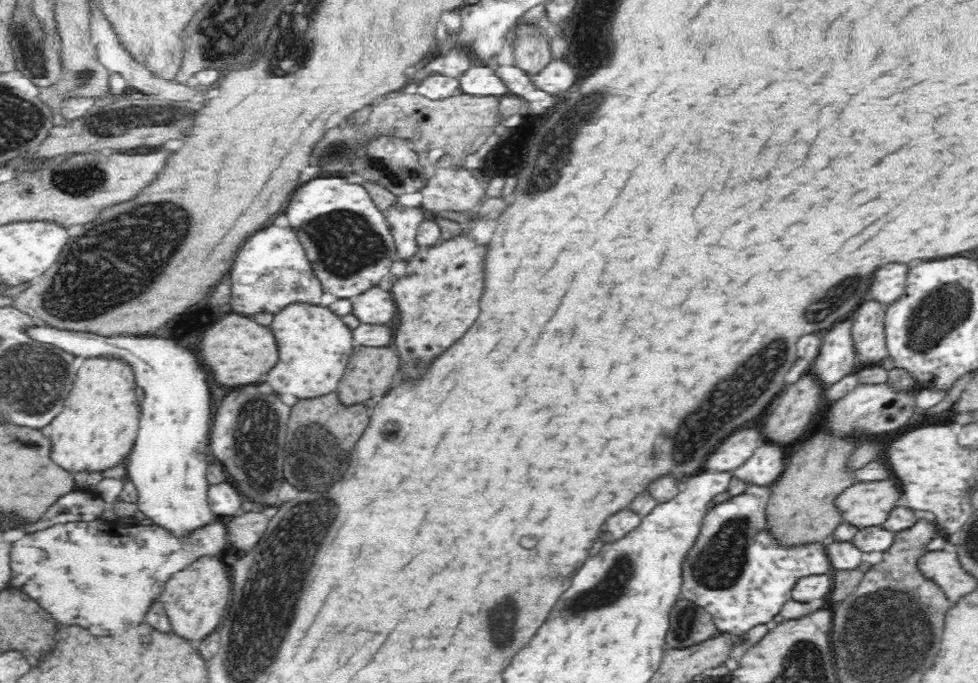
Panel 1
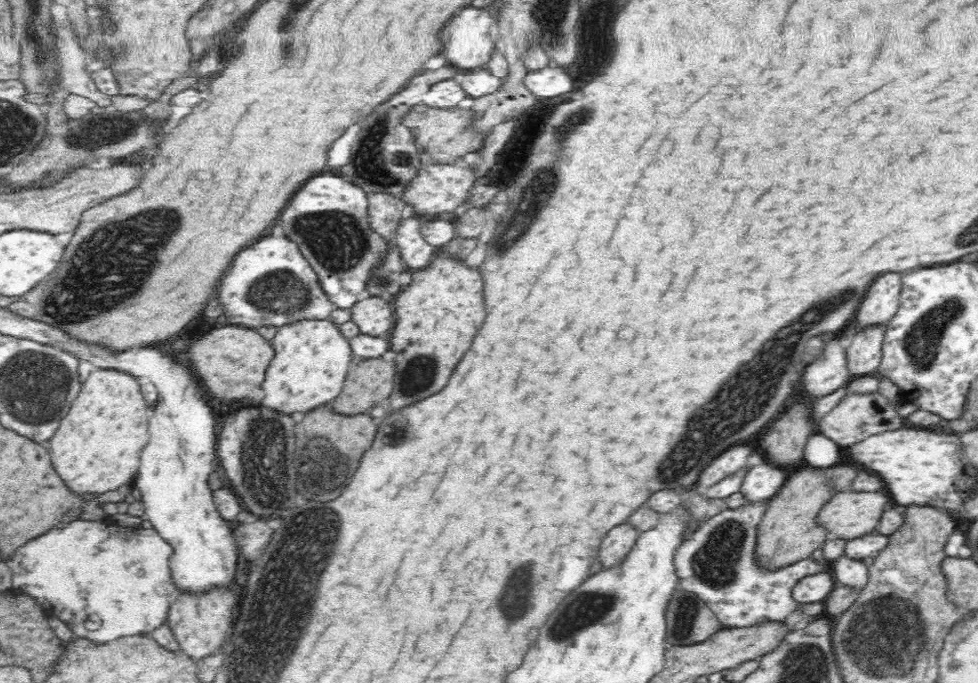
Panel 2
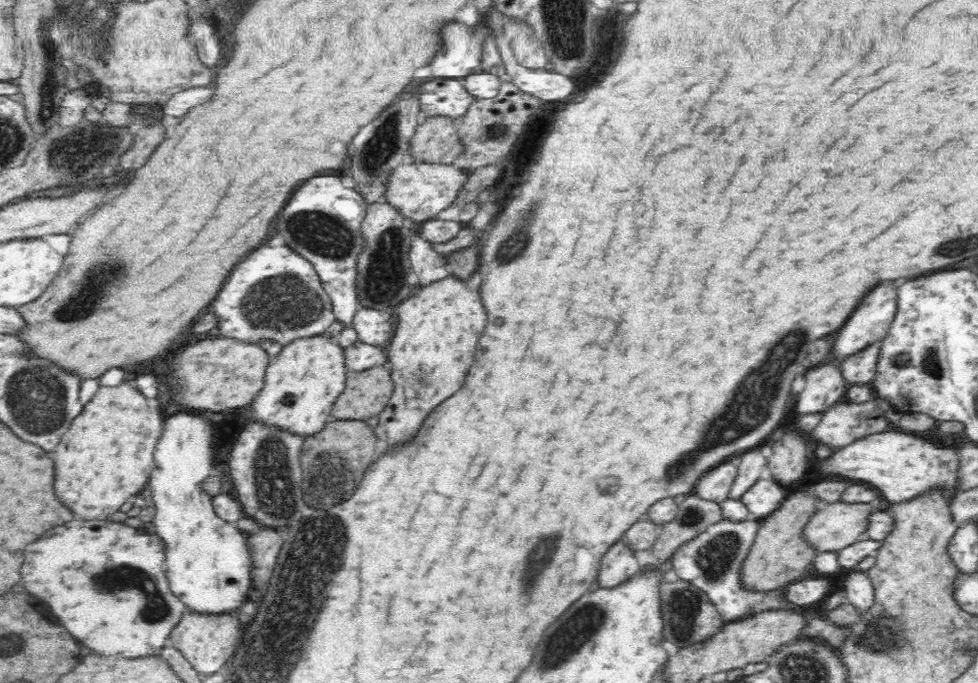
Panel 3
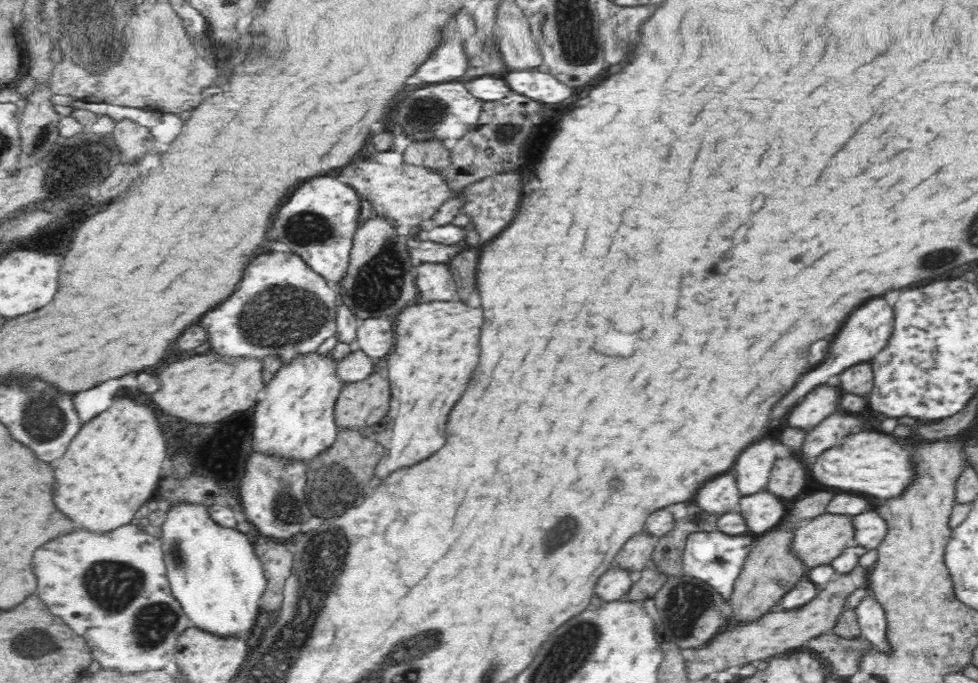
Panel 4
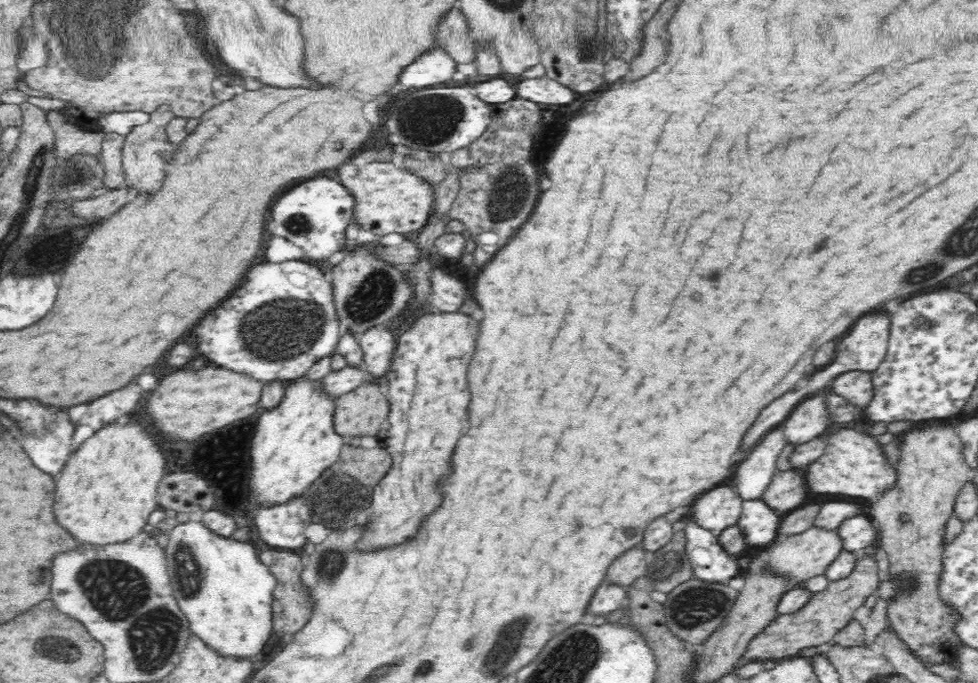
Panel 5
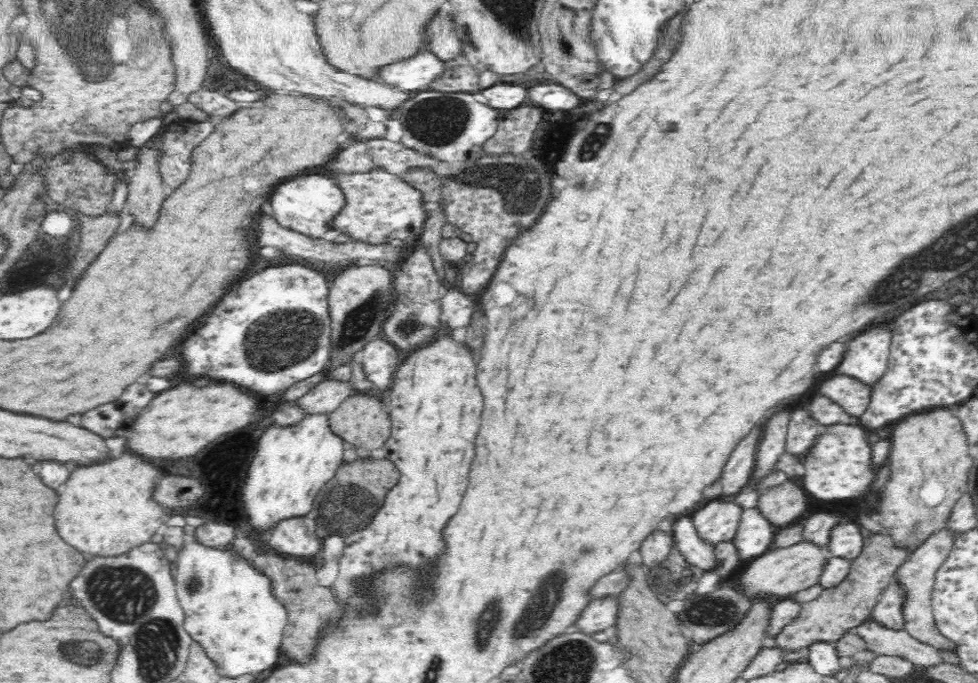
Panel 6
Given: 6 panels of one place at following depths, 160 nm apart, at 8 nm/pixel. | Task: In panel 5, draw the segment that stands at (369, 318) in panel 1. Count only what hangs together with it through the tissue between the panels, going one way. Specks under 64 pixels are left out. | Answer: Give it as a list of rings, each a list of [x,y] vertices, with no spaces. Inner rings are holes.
[[[371,326],[356,337],[362,347],[366,370],[374,377],[386,376],[394,355],[394,334],[387,327]]]

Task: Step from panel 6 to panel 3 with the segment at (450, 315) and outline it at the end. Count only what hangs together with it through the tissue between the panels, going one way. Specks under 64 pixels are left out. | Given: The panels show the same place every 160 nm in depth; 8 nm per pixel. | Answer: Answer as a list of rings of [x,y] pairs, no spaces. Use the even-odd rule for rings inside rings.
[[[417,227],[409,232],[409,238],[408,258],[412,270],[419,278],[420,285],[450,275],[446,258],[436,252],[436,249],[433,248],[434,244],[422,238]]]

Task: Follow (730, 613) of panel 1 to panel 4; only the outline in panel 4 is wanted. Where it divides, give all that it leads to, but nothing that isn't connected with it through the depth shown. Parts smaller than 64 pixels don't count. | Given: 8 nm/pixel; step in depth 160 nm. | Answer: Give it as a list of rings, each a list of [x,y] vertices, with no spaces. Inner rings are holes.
[[[718,529],[710,532],[692,532],[687,536],[681,554],[681,572],[686,576],[702,580],[728,603],[741,566],[750,554],[754,537],[750,530],[737,535],[724,533]]]

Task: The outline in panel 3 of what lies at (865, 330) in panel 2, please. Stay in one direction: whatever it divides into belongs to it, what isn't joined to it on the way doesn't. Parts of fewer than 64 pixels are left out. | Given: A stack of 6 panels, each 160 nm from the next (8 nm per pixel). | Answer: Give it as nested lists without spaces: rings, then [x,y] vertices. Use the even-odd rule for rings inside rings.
[[[870,343],[843,358],[841,371],[848,385],[868,385],[873,382],[880,350],[880,343]]]

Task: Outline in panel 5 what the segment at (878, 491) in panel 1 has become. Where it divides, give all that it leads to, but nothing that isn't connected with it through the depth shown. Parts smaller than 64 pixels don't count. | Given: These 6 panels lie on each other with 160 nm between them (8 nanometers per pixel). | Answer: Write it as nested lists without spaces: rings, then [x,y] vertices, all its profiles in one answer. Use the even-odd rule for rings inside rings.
[[[812,525],[798,534],[788,535],[784,542],[772,546],[772,550],[763,550],[751,566],[759,566],[762,569],[788,575],[794,584],[802,585],[807,578],[824,575],[828,565],[838,558],[843,549],[844,541],[837,528],[826,529],[826,527]]]

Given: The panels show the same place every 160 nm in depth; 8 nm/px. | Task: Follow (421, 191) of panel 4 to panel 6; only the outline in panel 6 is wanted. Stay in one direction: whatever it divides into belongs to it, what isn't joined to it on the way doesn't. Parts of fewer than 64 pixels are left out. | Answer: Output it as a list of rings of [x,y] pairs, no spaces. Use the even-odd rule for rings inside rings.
[[[376,167],[368,172],[338,174],[338,186],[346,196],[346,207],[334,218],[334,228],[348,234],[352,240],[362,240],[369,244],[406,243],[414,244],[421,236],[429,207],[424,203],[422,192],[410,186],[405,179],[391,174],[384,167]]]

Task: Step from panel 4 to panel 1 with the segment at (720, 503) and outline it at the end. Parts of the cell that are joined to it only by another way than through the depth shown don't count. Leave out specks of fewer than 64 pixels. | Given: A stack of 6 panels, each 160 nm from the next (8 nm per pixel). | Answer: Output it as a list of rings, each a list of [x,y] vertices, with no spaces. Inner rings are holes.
[[[744,426],[734,430],[730,436],[726,436],[714,452],[708,456],[704,468],[712,471],[732,472],[734,468],[744,464],[751,454],[762,444],[764,432],[758,426]]]

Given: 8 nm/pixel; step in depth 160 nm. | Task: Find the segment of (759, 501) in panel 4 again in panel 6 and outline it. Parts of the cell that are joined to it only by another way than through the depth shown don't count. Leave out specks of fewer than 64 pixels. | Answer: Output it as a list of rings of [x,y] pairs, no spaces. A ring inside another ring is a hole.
[[[757,506],[743,509],[738,530],[732,539],[740,551],[740,560],[754,559],[768,551],[777,529],[778,526],[764,517]]]

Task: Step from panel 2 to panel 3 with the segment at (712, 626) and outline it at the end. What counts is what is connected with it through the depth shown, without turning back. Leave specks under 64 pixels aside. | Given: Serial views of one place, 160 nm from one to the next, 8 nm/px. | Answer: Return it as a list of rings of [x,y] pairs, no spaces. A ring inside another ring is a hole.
[[[663,582],[661,586],[662,616],[666,620],[666,630],[663,636],[668,642],[676,644],[678,648],[702,642],[716,634],[726,623],[719,616],[719,612],[711,604],[706,593],[695,588],[687,582]]]

